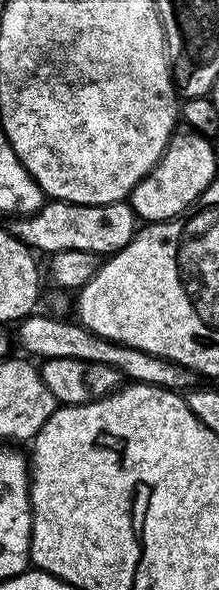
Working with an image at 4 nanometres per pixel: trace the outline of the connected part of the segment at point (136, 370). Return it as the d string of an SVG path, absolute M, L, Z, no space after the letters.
M34 311L29 316L23 317L17 322L18 337L16 333L16 345L23 349L23 354L29 355L34 359L47 361L48 359L88 359L88 363L108 363L112 367L116 367L122 372L123 378L127 382L135 385L151 385L152 387L160 387L161 389L173 389L175 391L189 391L199 384L199 374L193 373L188 367L184 367L175 361L169 361L163 357L156 355L148 355L148 351L136 351L136 347L128 347L116 343L112 339L104 339L104 335L96 335L92 331L88 331L77 320L65 321L65 316L54 315L58 317L49 317L46 313Z

